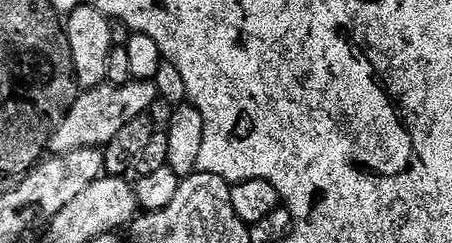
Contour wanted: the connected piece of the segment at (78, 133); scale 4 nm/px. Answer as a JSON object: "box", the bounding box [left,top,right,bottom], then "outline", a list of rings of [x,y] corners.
{"box":[49,81,160,155],"outline":[[[130,81],[123,86],[101,85],[91,90],[83,90],[73,104],[73,108],[61,120],[61,124],[53,132],[49,147],[52,155],[68,154],[82,146],[102,148],[129,124],[129,120],[137,120],[148,113],[154,102],[158,103],[160,97],[154,81]]]}

